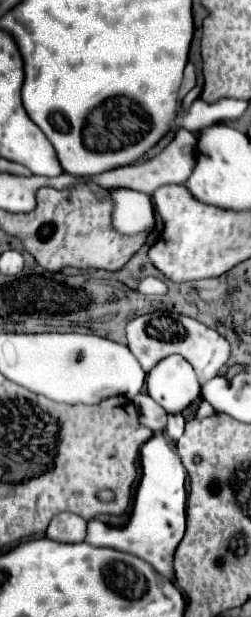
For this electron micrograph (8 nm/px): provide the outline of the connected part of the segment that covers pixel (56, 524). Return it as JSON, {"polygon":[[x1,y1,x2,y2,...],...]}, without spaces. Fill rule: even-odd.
{"polygon":[[60,513,50,521,46,537,58,543,82,543,86,537,86,521,74,513]]}

